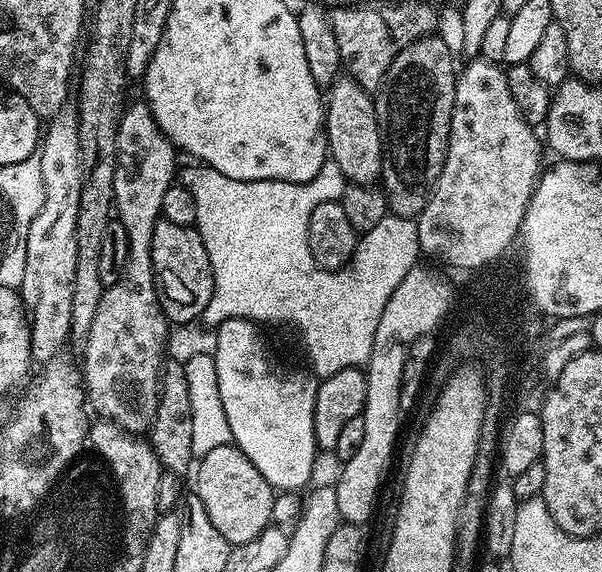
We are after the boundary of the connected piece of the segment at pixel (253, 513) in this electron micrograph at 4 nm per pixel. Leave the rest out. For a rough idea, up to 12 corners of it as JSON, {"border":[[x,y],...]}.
{"border":[[230,443],[196,462],[195,495],[236,547],[273,521],[275,490]]}

